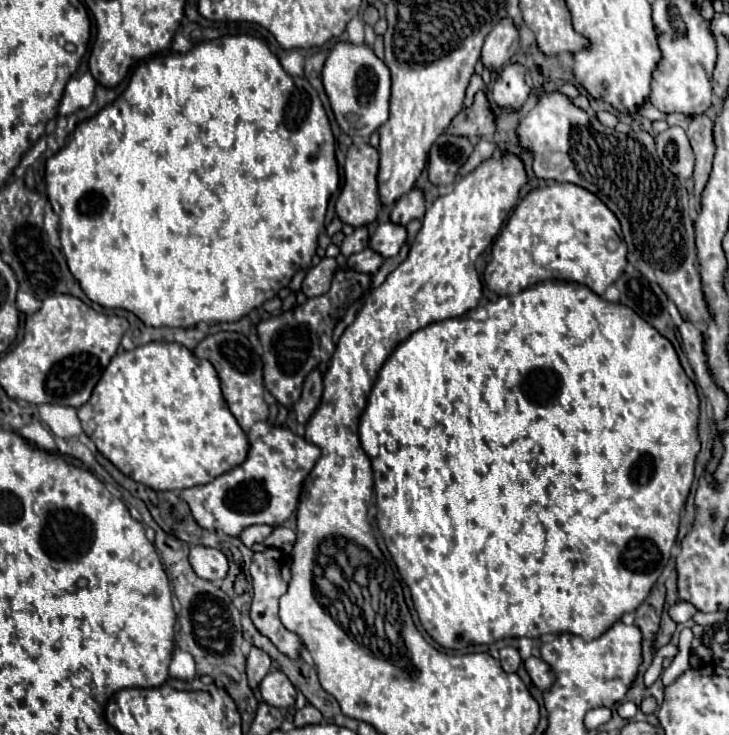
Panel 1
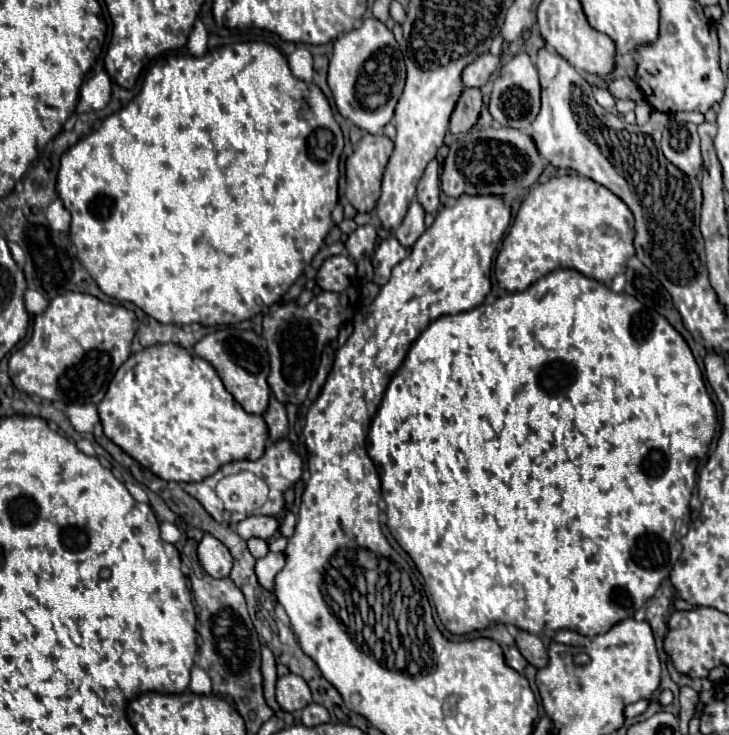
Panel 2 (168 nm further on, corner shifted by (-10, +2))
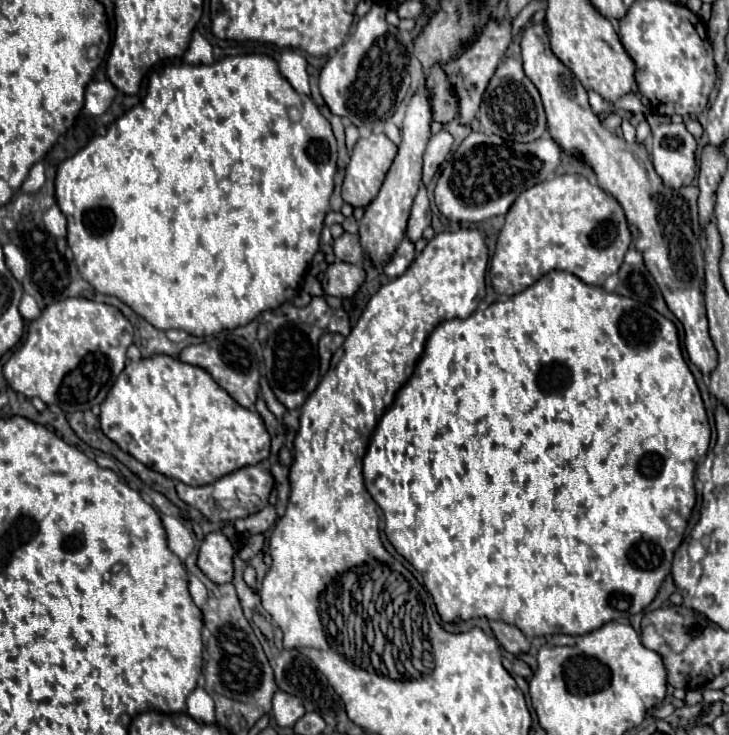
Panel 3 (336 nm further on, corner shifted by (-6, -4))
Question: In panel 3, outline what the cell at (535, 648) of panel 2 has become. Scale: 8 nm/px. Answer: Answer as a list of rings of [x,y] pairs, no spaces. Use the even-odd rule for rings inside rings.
[[[489,621],[491,631],[495,633],[495,639],[501,643],[501,647],[513,655],[521,655],[529,651],[529,639],[513,625],[507,625],[503,621]]]

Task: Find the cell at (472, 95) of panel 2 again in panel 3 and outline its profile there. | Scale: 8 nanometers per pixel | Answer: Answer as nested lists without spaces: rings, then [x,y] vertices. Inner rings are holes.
[[[435,63],[427,75],[427,91],[429,101],[433,109],[433,119],[441,125],[447,125],[457,115],[457,103],[455,95],[451,95],[451,85],[447,83],[447,75],[443,75],[443,69]]]

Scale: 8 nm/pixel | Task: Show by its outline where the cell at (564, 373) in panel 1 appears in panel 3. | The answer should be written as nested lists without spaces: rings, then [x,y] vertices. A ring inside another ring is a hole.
[[[549,271],[537,283],[527,287],[525,291],[521,291],[521,293],[517,293],[513,297],[507,297],[505,301],[495,301],[485,311],[475,311],[467,319],[445,321],[429,335],[427,345],[425,345],[425,353],[421,357],[421,361],[417,363],[413,377],[397,393],[393,405],[385,411],[383,419],[379,421],[379,425],[377,425],[373,437],[371,437],[367,455],[363,459],[363,475],[365,475],[367,491],[377,501],[377,505],[383,509],[385,523],[387,523],[385,525],[387,539],[391,541],[395,551],[401,553],[423,575],[423,583],[425,583],[427,591],[433,595],[433,601],[435,601],[437,611],[439,611],[443,621],[457,623],[457,621],[465,621],[465,619],[473,619],[473,617],[485,617],[489,621],[505,621],[509,625],[519,627],[529,639],[543,637],[543,635],[555,635],[555,633],[585,635],[587,631],[599,629],[607,621],[621,619],[621,615],[623,617],[625,615],[637,615],[639,611],[643,611],[655,599],[661,583],[665,581],[665,577],[671,571],[673,555],[675,555],[677,547],[683,541],[683,535],[685,535],[685,529],[687,529],[687,521],[689,521],[691,511],[695,507],[695,483],[693,483],[695,465],[699,465],[705,459],[705,453],[707,453],[707,447],[709,447],[709,437],[711,437],[711,429],[709,429],[709,423],[707,423],[703,399],[701,399],[697,383],[695,383],[695,379],[693,379],[693,375],[691,375],[691,371],[689,371],[689,367],[687,367],[687,363],[683,359],[675,323],[669,321],[667,317],[663,317],[661,313],[657,313],[649,305],[637,303],[637,301],[633,301],[629,297],[623,297],[623,295],[617,295],[617,293],[607,293],[603,287],[587,285],[579,277],[575,277],[573,273]]]

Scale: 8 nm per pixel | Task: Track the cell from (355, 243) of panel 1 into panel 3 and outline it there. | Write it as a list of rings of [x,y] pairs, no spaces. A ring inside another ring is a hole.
[[[343,233],[341,237],[337,237],[333,243],[333,251],[335,251],[337,259],[347,261],[347,263],[357,263],[363,259],[363,249],[359,245],[359,237],[351,235],[351,233]]]

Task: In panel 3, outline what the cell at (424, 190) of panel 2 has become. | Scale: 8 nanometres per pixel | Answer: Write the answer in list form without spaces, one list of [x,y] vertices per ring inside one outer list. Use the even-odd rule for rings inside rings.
[[[441,127],[437,133],[433,133],[429,137],[427,149],[425,149],[425,155],[423,155],[423,181],[425,183],[431,181],[433,173],[445,161],[451,145],[453,145],[453,135],[447,131],[447,127]]]

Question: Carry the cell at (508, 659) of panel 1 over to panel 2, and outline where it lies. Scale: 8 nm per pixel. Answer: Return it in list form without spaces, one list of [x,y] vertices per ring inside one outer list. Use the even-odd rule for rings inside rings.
[[[513,645],[513,647],[509,647],[509,653],[507,653],[507,665],[511,667],[511,669],[515,669],[517,673],[523,673],[523,669],[525,669],[525,665],[527,665],[527,661],[523,659],[523,655],[519,653],[519,649]]]

